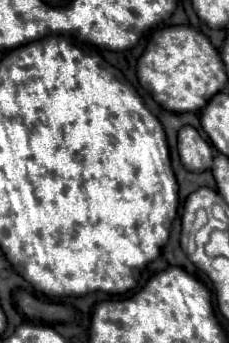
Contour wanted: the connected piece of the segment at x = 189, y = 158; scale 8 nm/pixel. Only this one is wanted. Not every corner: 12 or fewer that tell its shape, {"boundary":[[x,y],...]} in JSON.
{"boundary":[[193,127],[179,131],[179,157],[191,173],[213,171],[213,149]]}

